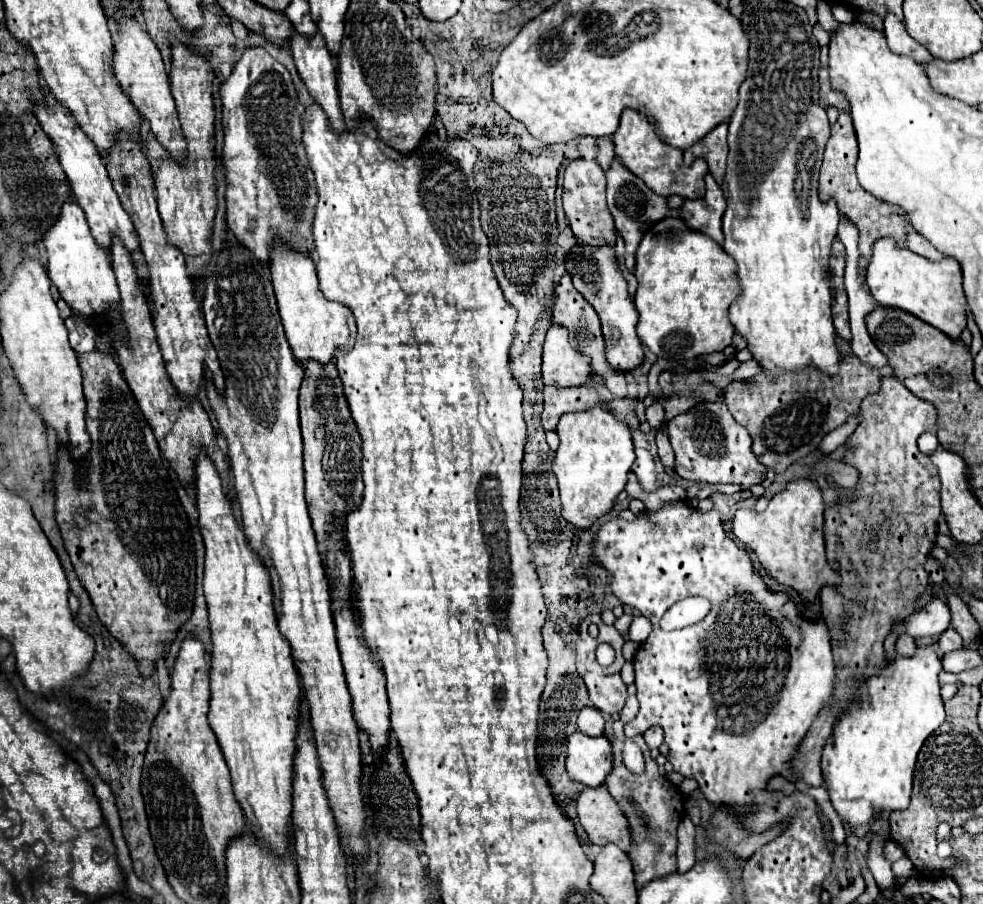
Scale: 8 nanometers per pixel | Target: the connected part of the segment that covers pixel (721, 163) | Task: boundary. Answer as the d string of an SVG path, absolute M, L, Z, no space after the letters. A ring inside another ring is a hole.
M728 123L716 125L698 143L694 143L688 149L684 149L684 163L690 165L694 157L704 157L708 161L708 167L710 167L710 173L714 175L714 179L718 183L722 183L722 175L724 175L724 167L726 167L726 157L728 157L726 133L728 133Z

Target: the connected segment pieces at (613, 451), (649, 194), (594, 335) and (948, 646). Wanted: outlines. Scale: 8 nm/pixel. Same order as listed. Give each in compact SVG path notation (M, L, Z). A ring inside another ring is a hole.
M600 405L588 411L564 413L556 427L560 445L552 461L552 471L558 479L562 515L576 527L590 527L594 519L614 507L618 493L626 485L626 475L634 463L634 447L628 425Z
M618 157L612 159L612 165L606 169L606 199L608 199L608 209L614 217L616 229L620 231L620 235L626 241L626 267L634 269L634 251L638 247L638 239L642 239L642 231L646 231L646 227L650 223L656 223L658 219L662 219L668 211L666 205L666 197L656 195L652 189L646 187L646 183L636 177L632 171L628 171L622 161Z
M562 275L562 279L554 285L554 309L552 309L552 321L558 325L564 325L570 329L570 343L574 343L574 349L578 349L582 355L590 357L590 367L592 373L602 377L602 381L606 383L606 387L610 389L610 393L614 397L628 397L628 383L626 383L626 373L614 369L608 361L606 361L606 343L604 343L604 335L600 329L600 319L594 311L594 307L590 307L590 303L586 303L586 299L582 299L582 295L578 295L578 291L574 291L574 285L570 283L570 275Z
M948 627L948 629L940 635L940 639L938 639L938 647L940 647L942 653L956 651L956 649L962 647L962 637L960 637L952 627Z

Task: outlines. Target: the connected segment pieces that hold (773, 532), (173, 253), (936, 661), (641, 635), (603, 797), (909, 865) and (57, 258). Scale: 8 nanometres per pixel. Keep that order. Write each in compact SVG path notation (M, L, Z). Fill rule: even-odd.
M792 479L792 481L788 481L782 491L772 495L772 499L768 501L768 507L762 513L758 513L754 509L744 509L744 511L736 511L736 515L732 519L734 535L748 549L752 549L758 555L758 559L766 567L766 571L774 579L778 579L780 583L796 589L806 601L814 601L818 591L820 591L820 587L824 587L824 585L838 585L838 581L840 581L838 573L826 561L822 525L824 525L824 499L822 499L822 491L810 479Z
M118 131L114 137L114 145L106 155L102 155L104 165L108 169L110 181L120 197L124 211L130 215L134 229L140 239L140 249L144 253L148 265L148 303L152 307L152 321L158 335L158 345L166 361L166 371L180 391L184 399L196 395L202 379L204 379L204 365L214 367L214 383L222 387L222 371L216 365L216 357L212 353L212 343L208 339L206 323L202 319L200 305L194 297L194 283L186 271L186 261L182 251L174 247L168 237L164 223L160 219L154 195L154 181L150 173L150 163L144 153L140 141L134 141L130 133Z
M920 647L912 657L896 653L892 663L888 663L878 675L866 679L858 711L854 711L854 715L846 715L846 719L838 723L838 731L834 731L834 739L830 739L830 747L826 747L822 755L822 773L832 807L852 831L860 825L870 825L878 811L904 811L910 805L918 751L928 735L944 721L944 705L938 685L940 669L940 657L932 647Z
M634 617L632 625L630 625L630 639L634 643L642 643L650 633L650 621L646 617Z
M604 785L596 789L584 787L576 797L576 813L594 845L616 843L622 851L628 851L630 833L626 831L626 817Z
M907 856L893 862L892 871L897 877L911 877L914 873L914 865Z
M72 197L62 205L58 219L48 227L42 243L48 255L50 281L58 287L60 297L74 309L74 313L92 317L108 311L118 303L118 285L114 269L110 265L110 255L106 249L98 247L98 243L90 235L84 211Z

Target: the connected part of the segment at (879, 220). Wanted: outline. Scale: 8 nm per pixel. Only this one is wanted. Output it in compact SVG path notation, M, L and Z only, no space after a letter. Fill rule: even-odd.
M840 111L838 121L832 125L832 135L826 143L824 151L824 163L820 169L820 195L826 201L828 197L836 199L840 213L846 213L848 219L854 219L854 225L860 229L860 255L862 255L862 271L866 271L866 263L870 261L872 243L878 237L892 237L900 247L904 247L906 231L908 231L908 217L904 215L902 207L896 207L892 203L884 203L878 197L870 195L866 189L860 187L856 179L856 157L858 157L858 145L856 145L856 133L852 125L852 117L848 111Z

